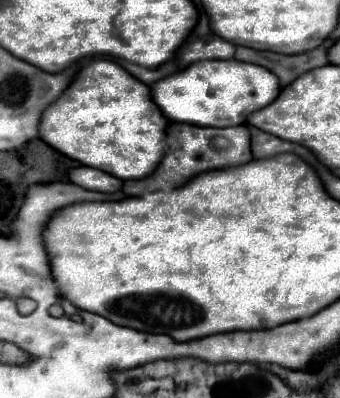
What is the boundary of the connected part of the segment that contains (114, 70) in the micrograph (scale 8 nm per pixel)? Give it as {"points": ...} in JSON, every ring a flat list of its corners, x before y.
{"points":[[92,59,68,89,44,109,40,139,62,155,110,173,122,181,142,179,158,167,166,149,166,117,150,97,148,85,110,59]]}

